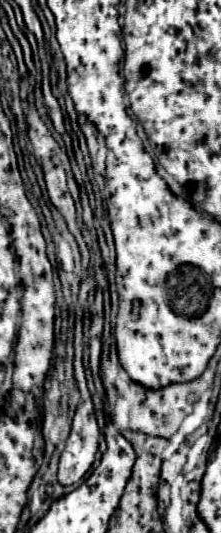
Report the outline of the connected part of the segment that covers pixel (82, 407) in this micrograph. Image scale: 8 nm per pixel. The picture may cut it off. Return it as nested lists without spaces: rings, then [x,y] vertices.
[[[74,330],[74,372],[75,381],[77,381],[77,387],[79,387],[79,393],[81,393],[81,403],[77,407],[77,413],[73,417],[73,427],[71,427],[71,435],[67,439],[67,445],[65,445],[65,451],[61,453],[61,459],[59,459],[59,483],[61,485],[73,485],[77,483],[93,465],[95,461],[95,453],[99,449],[99,437],[101,437],[101,431],[97,427],[97,419],[95,419],[95,411],[93,411],[93,401],[91,401],[91,393],[87,389],[87,381],[85,381],[85,369],[83,367],[83,330]]]

